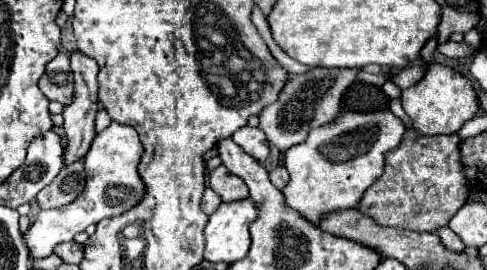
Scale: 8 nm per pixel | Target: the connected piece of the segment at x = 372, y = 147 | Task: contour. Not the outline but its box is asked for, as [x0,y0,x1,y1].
[282,111,406,225]

